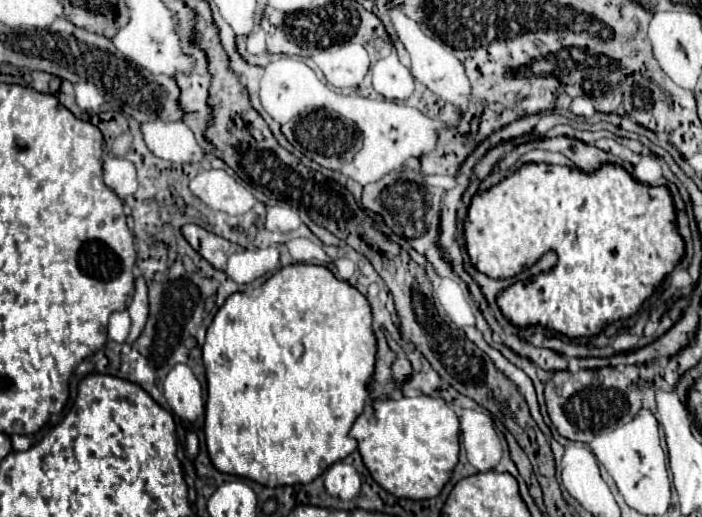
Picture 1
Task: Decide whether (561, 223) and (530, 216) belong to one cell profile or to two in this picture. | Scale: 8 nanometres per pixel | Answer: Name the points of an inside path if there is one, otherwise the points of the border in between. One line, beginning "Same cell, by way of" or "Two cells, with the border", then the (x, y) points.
Same cell, by way of (550, 214)

